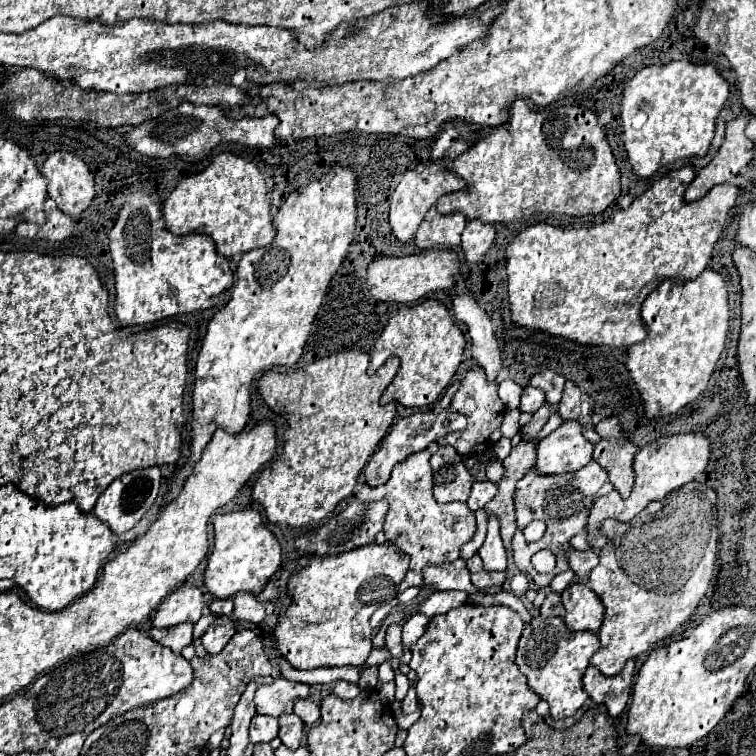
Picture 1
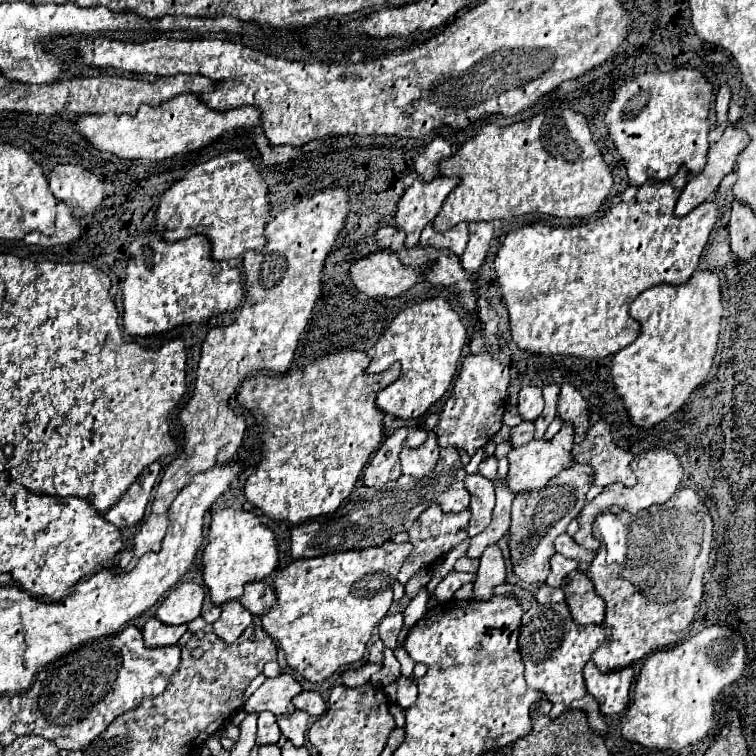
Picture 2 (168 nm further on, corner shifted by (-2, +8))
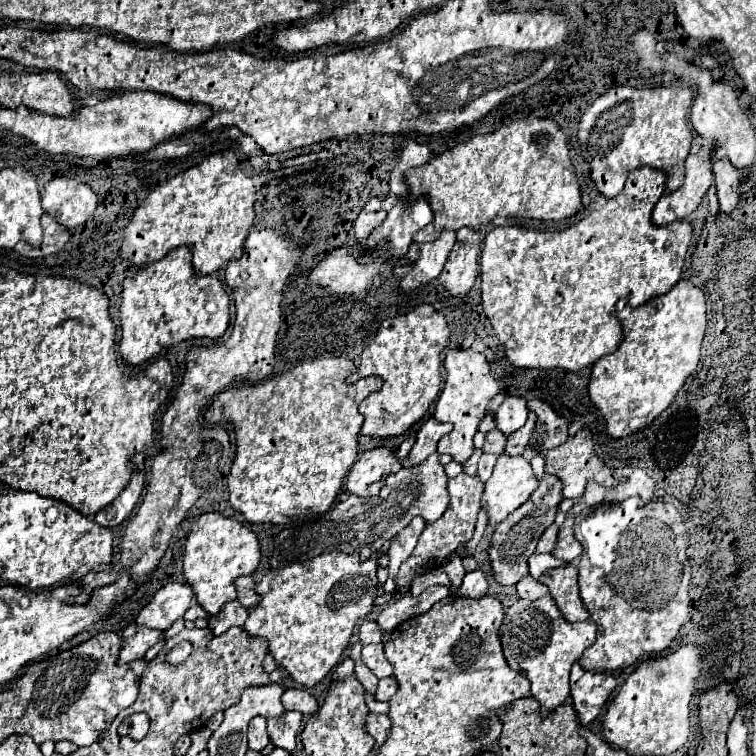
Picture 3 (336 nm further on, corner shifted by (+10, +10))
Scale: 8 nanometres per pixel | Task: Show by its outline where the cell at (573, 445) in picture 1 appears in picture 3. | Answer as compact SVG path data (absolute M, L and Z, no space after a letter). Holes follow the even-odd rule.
M508 453L498 455L492 477L484 483L482 505L488 509L490 525L504 521L508 513L518 509L538 485L538 477L524 455L510 457Z

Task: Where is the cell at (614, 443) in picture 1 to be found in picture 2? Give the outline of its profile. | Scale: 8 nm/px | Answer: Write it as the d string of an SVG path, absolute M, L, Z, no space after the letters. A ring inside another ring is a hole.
M604 421L592 425L582 443L572 447L574 463L588 463L594 469L592 485L606 487L610 483L624 483L626 487L636 485L636 475L630 469L632 453L622 451L614 445L610 427Z

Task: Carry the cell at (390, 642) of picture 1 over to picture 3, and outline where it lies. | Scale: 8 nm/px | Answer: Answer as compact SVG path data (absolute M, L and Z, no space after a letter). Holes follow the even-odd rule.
M366 619L360 625L360 643L368 645L368 643L380 643L382 641L382 629L374 619Z

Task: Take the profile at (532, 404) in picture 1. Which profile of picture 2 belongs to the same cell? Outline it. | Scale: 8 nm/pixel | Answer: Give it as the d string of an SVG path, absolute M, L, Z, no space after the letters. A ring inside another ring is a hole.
M522 387L518 393L518 413L524 421L534 421L544 409L542 389L538 387Z

